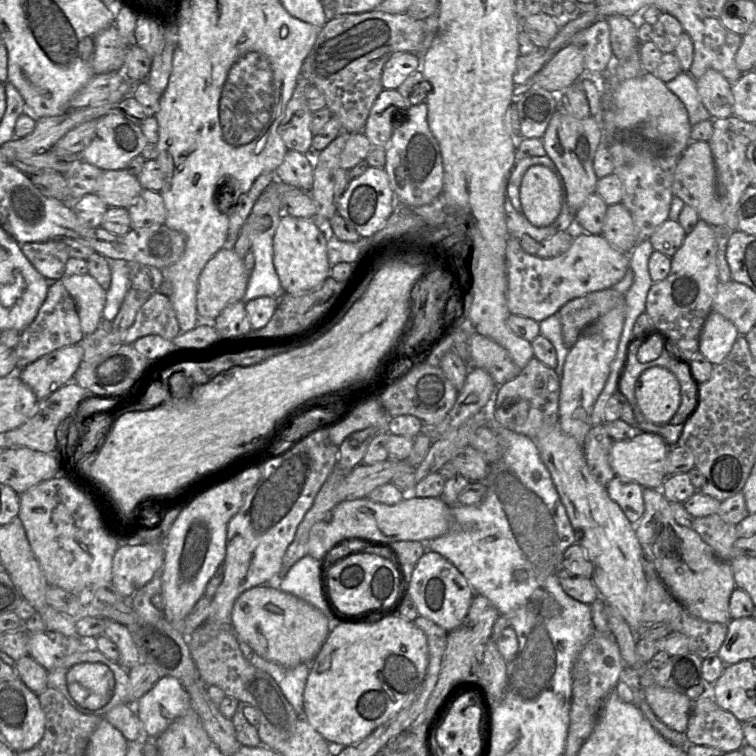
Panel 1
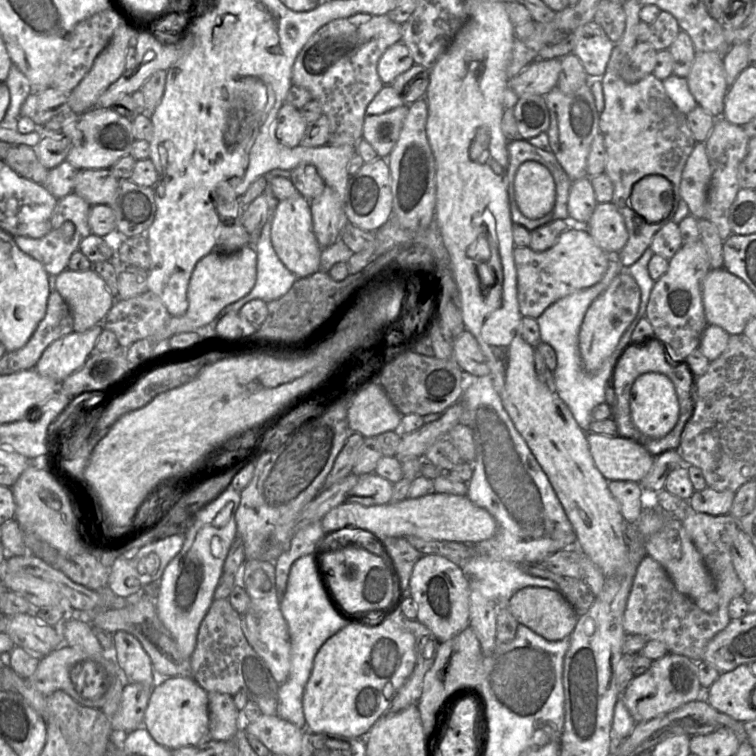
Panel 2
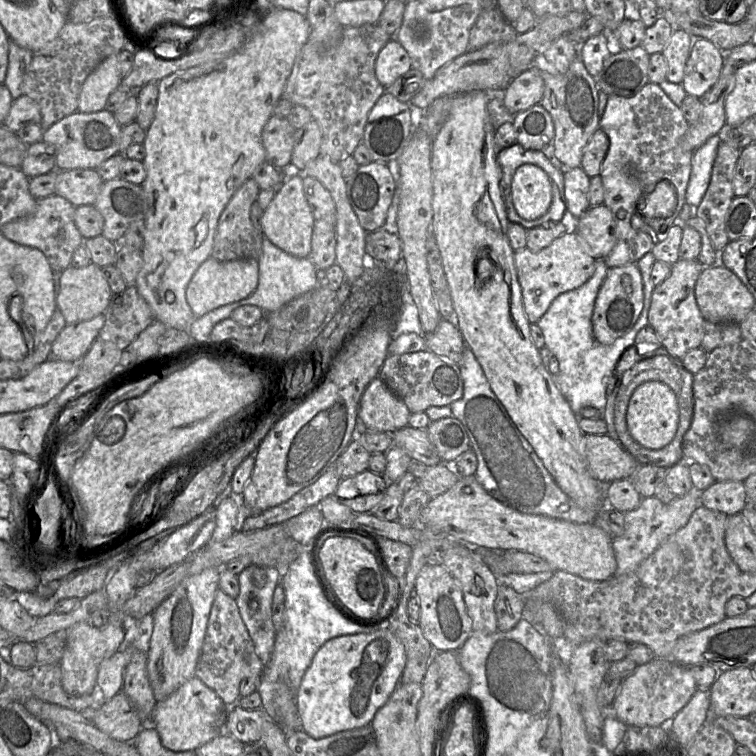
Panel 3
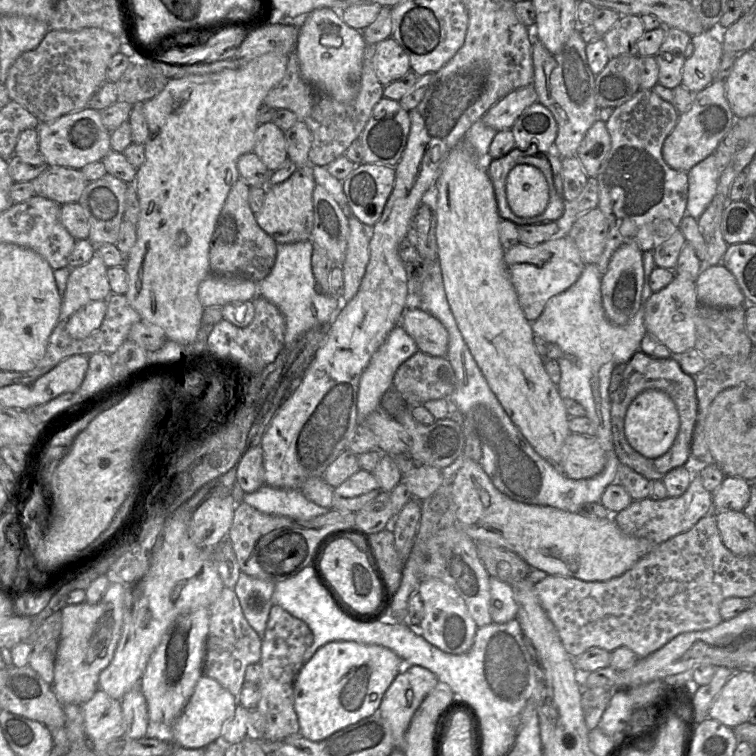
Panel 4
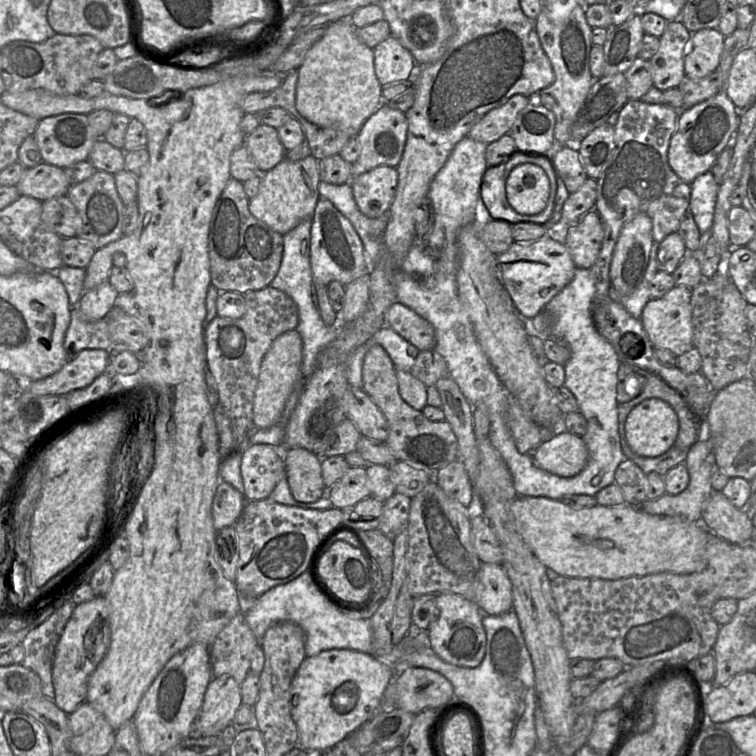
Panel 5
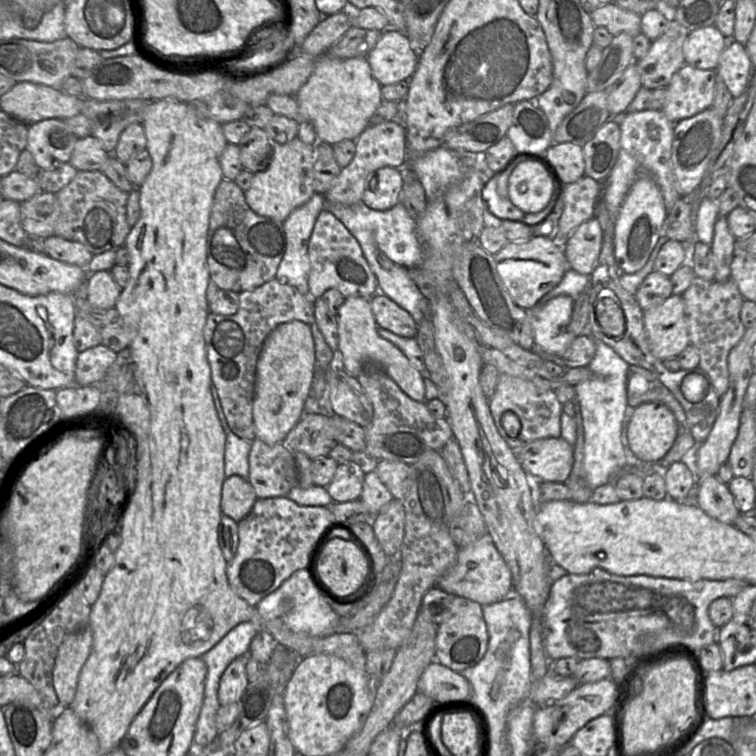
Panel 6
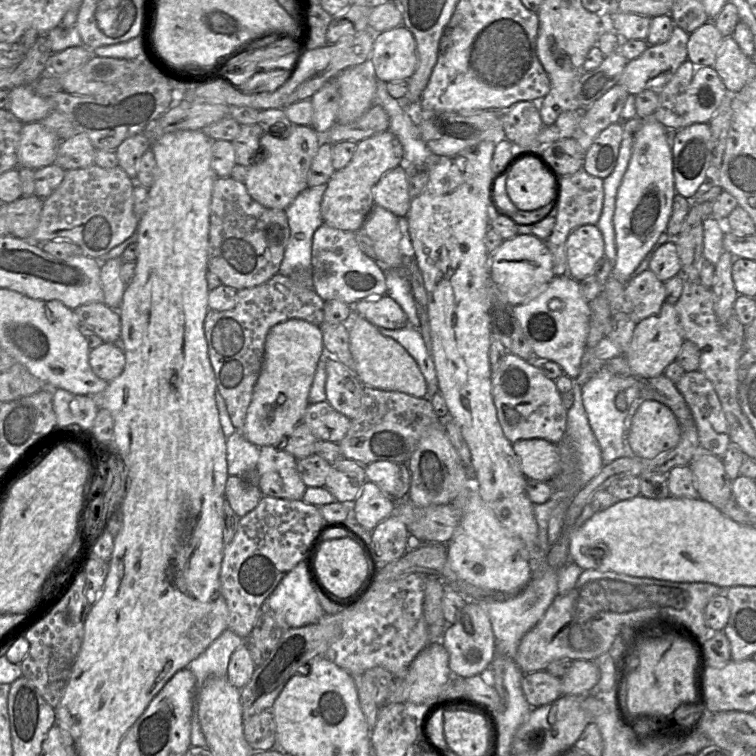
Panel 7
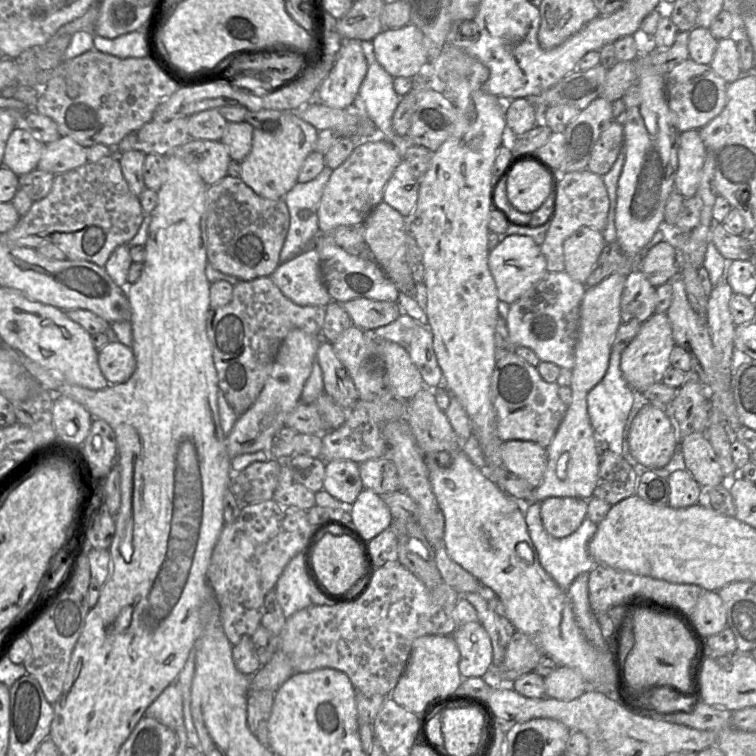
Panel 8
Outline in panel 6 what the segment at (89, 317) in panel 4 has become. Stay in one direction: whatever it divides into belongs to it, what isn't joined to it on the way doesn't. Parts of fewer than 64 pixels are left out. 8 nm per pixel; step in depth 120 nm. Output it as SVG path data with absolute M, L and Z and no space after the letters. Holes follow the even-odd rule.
M108 270L89 273L84 285L86 299L91 305L101 309L115 307L121 290Z

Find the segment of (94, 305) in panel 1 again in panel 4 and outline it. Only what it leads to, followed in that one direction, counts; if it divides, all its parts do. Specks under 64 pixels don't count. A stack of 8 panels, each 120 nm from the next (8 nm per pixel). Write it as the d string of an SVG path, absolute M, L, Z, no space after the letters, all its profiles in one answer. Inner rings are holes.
M96 248L90 261L71 269L62 298L60 321L69 319L91 301L107 300L112 294L107 269Z

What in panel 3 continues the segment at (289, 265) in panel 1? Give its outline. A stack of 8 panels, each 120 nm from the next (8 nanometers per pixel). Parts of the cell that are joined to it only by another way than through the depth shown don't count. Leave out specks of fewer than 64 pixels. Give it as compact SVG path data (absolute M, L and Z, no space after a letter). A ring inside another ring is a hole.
M284 171L285 181L262 217L262 232L275 246L284 252L298 257L310 257L314 216L306 200L303 189L302 173Z

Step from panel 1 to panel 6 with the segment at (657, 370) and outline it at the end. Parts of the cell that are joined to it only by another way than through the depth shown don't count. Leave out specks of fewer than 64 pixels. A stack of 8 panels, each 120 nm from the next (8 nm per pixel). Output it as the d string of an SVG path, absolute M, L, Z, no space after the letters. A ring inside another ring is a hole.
M642 403L635 408L628 422L629 448L641 463L658 464L671 449L677 432L677 421L667 406Z

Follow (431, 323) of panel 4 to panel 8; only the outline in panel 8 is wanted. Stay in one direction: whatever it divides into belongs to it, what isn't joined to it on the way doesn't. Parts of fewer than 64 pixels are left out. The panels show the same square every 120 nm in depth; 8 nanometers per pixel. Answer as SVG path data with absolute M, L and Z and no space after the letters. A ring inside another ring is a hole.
M357 298L342 303L352 320L352 325L364 330L374 331L394 322L402 313L397 302L375 301L364 298Z

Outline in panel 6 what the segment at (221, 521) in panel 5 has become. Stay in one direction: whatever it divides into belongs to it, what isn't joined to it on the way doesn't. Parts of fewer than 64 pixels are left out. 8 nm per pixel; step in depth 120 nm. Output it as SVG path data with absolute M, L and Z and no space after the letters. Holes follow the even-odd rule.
M239 475L224 479L221 492L221 511L239 522L251 511L258 499L252 484Z

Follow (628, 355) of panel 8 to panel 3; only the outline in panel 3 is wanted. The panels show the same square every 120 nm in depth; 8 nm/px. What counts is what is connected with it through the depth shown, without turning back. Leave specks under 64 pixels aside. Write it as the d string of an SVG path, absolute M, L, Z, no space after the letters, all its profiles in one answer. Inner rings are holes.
M679 259L671 266L669 276L653 290L648 324L656 332L662 347L677 360L682 360L691 349L701 347L705 319L696 302L695 285L704 267L698 259Z

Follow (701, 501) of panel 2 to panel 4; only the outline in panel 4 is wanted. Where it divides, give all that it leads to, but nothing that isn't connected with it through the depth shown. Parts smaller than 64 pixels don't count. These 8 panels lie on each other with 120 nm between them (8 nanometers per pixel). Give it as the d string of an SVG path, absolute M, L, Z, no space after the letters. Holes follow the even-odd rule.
M726 476L712 494L713 511L742 511L748 504L750 494L751 482L740 477Z

